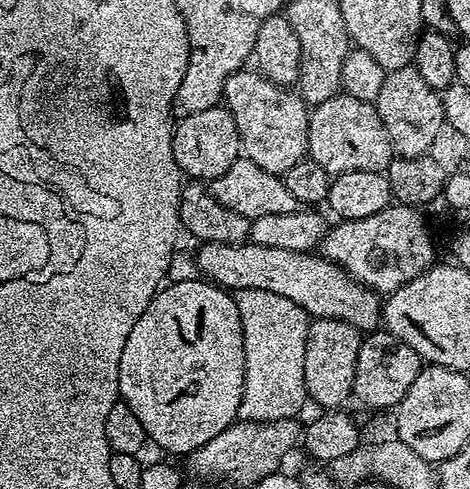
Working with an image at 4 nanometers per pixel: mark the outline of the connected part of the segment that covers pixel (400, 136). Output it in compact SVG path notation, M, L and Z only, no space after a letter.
M415 65L403 66L397 70L389 70L382 80L382 89L378 91L378 100L374 104L378 116L382 116L382 124L392 141L392 149L401 158L418 158L427 155L432 149L438 132L444 127L444 99L416 71Z

